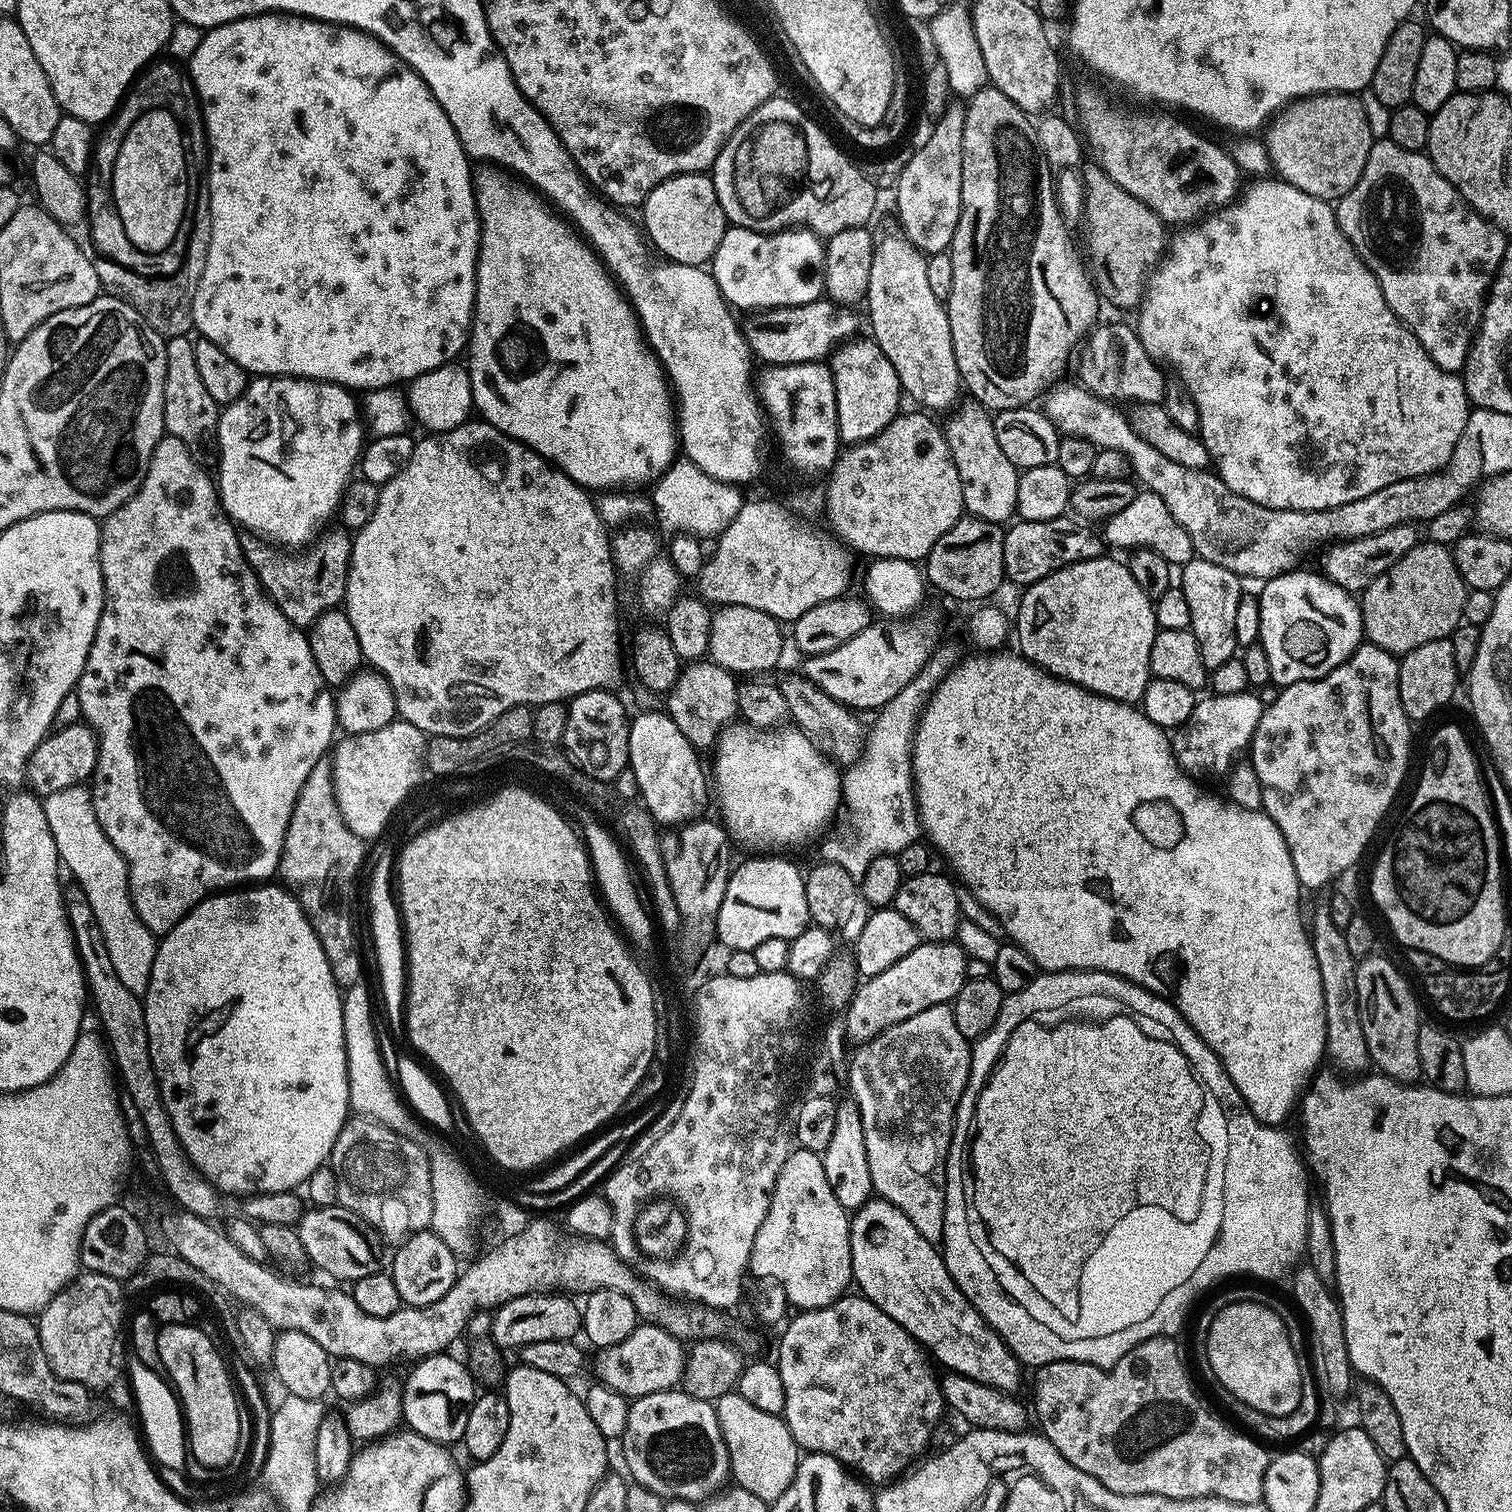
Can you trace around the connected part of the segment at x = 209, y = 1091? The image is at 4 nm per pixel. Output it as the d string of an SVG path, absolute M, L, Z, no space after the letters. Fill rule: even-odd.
M276 882L221 890L195 904L169 932L163 933L157 943L150 982L142 995L150 1058L156 1071L156 1080L160 1083L162 1102L170 1114L170 1122L174 1122L174 1130L188 1157L196 1163L205 1178L224 1194L290 1192L299 1189L299 1184L300 1187L307 1185L314 1170L325 1167L338 1134L350 1119L348 1063L342 1030L342 989L334 974L330 974L330 962L326 962L322 942L314 934L302 906L287 887L272 883Z

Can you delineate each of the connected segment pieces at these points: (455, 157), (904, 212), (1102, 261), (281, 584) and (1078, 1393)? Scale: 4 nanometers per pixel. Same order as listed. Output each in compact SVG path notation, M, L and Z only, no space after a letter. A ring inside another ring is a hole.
M265 14L265 15L263 15L263 16L247 16L247 17L246 17L246 18L242 18L242 19L241 19L241 20L235 20L235 21L234 21L234 22L226 22L226 23L225 23L225 24L220 24L220 25L218 25L218 27L217 27L217 28L210 28L210 29L207 29L207 31L205 31L205 32L204 32L204 33L203 33L203 35L201 35L201 37L200 37L200 41L199 41L199 42L198 42L198 50L194 50L194 54L193 54L193 55L192 55L192 58L191 58L191 60L189 60L189 61L187 61L187 64L186 64L186 68L187 68L187 71L188 71L188 72L189 72L189 73L190 73L190 83L191 83L191 85L192 85L192 87L193 87L193 89L194 89L194 91L195 91L195 93L196 93L196 95L197 95L197 97L199 97L199 99L200 99L200 100L201 100L201 101L204 101L204 100L208 100L208 102L207 102L207 103L206 103L206 102L205 102L205 101L204 101L204 103L203 103L203 106L202 106L202 119L203 119L203 121L204 121L204 123L205 123L205 125L206 125L206 145L207 145L207 144L208 144L208 166L207 166L207 165L206 165L206 177L207 177L207 180L208 180L208 209L207 209L207 211L206 211L206 219L207 219L207 220L208 220L208 221L209 221L209 222L210 222L210 254L206 254L206 270L202 270L202 274L201 274L201 275L200 275L200 276L199 276L199 277L198 277L198 290L194 290L194 306L193 306L193 307L192 307L192 323L193 323L193 325L194 325L194 328L195 328L195 331L196 331L196 332L197 332L197 333L198 333L198 332L199 332L199 331L200 331L200 333L199 333L199 335L200 335L200 336L201 336L201 337L203 337L203 339L205 339L205 340L209 340L209 341L210 341L210 342L214 342L214 346L218 346L218 350L222 350L222 351L223 351L223 352L225 352L225 353L226 353L226 354L230 354L230 358L234 358L234 362L238 362L238 366L242 366L242 367L243 367L243 368L244 368L244 371L245 371L245 372L247 372L247 373L249 373L249 374L263 374L263 375L266 375L266 376L290 376L290 377L293 377L293 378L303 378L303 379L306 379L306 380L319 380L319 381L321 381L321 382L327 382L327 383L330 383L330 384L343 384L343 385L344 385L344 387L345 387L345 388L347 388L347 389L349 389L349 390L357 390L357 389L356 389L356 388L364 388L364 389L363 389L363 390L371 390L371 389L377 389L377 388L390 388L390 387L393 387L393 386L400 386L400 385L403 385L403 384L404 384L404 383L405 383L405 382L411 382L411 381L412 381L412 380L414 380L414 379L416 379L416 378L418 378L418 377L419 377L419 376L420 376L420 375L422 375L422 374L426 374L426 373L427 373L427 372L428 372L428 371L432 371L432 370L434 370L434 369L435 369L435 368L436 368L436 367L440 367L440 366L442 366L442 365L443 365L443 364L451 364L451 363L453 363L453 361L455 361L455 360L456 360L456 359L457 359L457 357L456 357L456 355L458 355L458 354L459 354L459 352L460 352L460 355L461 355L461 353L463 353L463 352L464 352L464 351L465 351L465 348L466 348L466 345L467 345L467 343L468 343L468 338L469 338L469 335L470 335L470 333L471 333L471 331L472 331L472 310L473 310L473 308L475 308L475 307L476 307L476 258L477 258L477 256L479 256L479 254L480 254L480 242L481 242L481 239L482 239L482 225L481 225L481 222L480 222L480 214L479 214L479 211L478 211L478 196L477 196L477 193L476 193L476 192L475 192L475 191L474 191L474 184L473 184L473 188L472 188L472 168L471 168L471 166L472 166L472 167L473 167L473 165L472 165L472 164L471 164L471 163L470 163L470 157L469 157L469 155L468 155L468 153L467 153L467 152L465 152L465 151L464 151L464 147L463 147L463 146L462 146L462 142L461 142L461 141L460 141L460 139L459 139L459 138L458 138L458 134L457 134L457 133L456 133L456 131L455 131L455 130L454 130L454 126L453 126L453 125L452 125L452 123L451 123L451 122L450 122L450 118L446 118L446 110L442 110L442 106L441 106L441 105L440 105L440 104L439 104L439 102L437 102L437 101L436 101L436 99L435 99L435 98L434 98L434 94L433 94L433 93L432 93L432 92L431 92L431 90L429 90L429 88L428 88L428 87L427 87L427 86L426 86L426 82L425 82L425 81L424 81L424 79L422 79L422 77L420 77L420 75L419 75L419 74L417 74L417 72L416 72L416 71L415 71L415 70L413 70L413 69L412 69L412 67L410 67L410 66L409 66L409 64L406 64L406 63L404 63L404 61L402 61L402 60L399 60L399 58L397 58L397 56L395 56L395 54L394 54L394 53L393 53L393 52L391 52L391 51L390 51L390 50L389 50L389 48L385 48L385 47L384 47L384 45L383 45L383 44L381 44L381 43L380 43L380 41L379 41L379 40L375 40L375 39L373 39L373 37L372 37L372 36L370 36L370 35L368 35L368 34L367 34L367 33L365 33L365 32L359 32L359 31L357 31L357 29L356 29L356 28L345 28L345 27L343 27L343 26L341 26L341 25L338 25L338 24L330 24L330 23L327 23L327 22L325 22L325 21L322 21L322 20L310 20L310 19L308 19L308 17L306 17L306 16L293 16L293 15L291 15L291 14Z
M949 107L937 119L933 126L933 133L924 136L924 145L917 147L913 158L902 170L894 187L896 194L896 212L900 215L899 231L905 240L919 252L931 254L934 252L948 252L954 230L958 226L960 207L962 206L962 134L964 133L964 108Z
M1099 163L1087 164L1082 168L1083 223L1086 226L1088 224L1088 252L1096 259L1096 264L1104 275L1105 284L1099 285L1099 295L1103 299L1105 296L1116 308L1139 309L1145 303L1146 289L1154 269L1166 256L1166 225L1158 218L1158 214L1154 214L1154 210L1138 202L1138 198L1114 183Z
M336 532L333 534L333 536L328 537L326 540L322 541L321 539L318 543L315 543L308 551L310 551L306 556L300 556L304 554L296 554L293 556L296 556L294 558L288 558L286 556L256 556L251 557L250 563L255 571L257 580L260 581L261 585L265 589L272 588L271 595L274 597L274 602L278 606L278 610L282 610L282 614L286 614L286 618L290 623L294 625L296 628L303 628L307 629L309 626L311 626L315 621L319 618L319 616L322 616L326 614L327 612L331 612L333 610L339 609L341 605L344 604L344 589L348 582L348 566L352 562L352 542L353 537L351 535L347 536L344 532Z
M1155 1336L1150 1338L1146 1342L1142 1342L1138 1346L1134 1346L1134 1350L1130 1350L1130 1354L1126 1354L1122 1359L1119 1360L1113 1368L1099 1368L1093 1364L1083 1364L1077 1360L1059 1360L1058 1362L1050 1362L1049 1364L1041 1364L1035 1369L1036 1372L1036 1412L1034 1408L1034 1420L1038 1425L1039 1431L1045 1438L1052 1443L1053 1446L1058 1450L1058 1454L1062 1454L1062 1458L1066 1458L1066 1462L1070 1462L1070 1466L1074 1466L1078 1470L1082 1470L1082 1474L1086 1474L1090 1478L1094 1478L1102 1486L1106 1486L1106 1489L1110 1490L1116 1496L1161 1496L1162 1498L1170 1498L1171 1500L1197 1500L1203 1496L1216 1496L1219 1500L1229 1500L1235 1504L1241 1506L1247 1506L1247 1504L1259 1505L1264 1499L1264 1475L1268 1469L1268 1461L1270 1459L1270 1452L1267 1452L1265 1445L1261 1443L1259 1439L1253 1438L1247 1431L1241 1430L1239 1427L1231 1428L1226 1421L1220 1416L1215 1416L1206 1405L1200 1401L1200 1396L1196 1393L1196 1388L1192 1385L1192 1376L1188 1373L1188 1368L1184 1365L1184 1356L1180 1353L1179 1339L1171 1336Z

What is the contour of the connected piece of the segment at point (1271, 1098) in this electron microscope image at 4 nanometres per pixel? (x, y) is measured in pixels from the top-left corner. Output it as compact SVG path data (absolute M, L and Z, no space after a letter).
M992 654L988 658L965 659L963 663L955 667L951 673L941 681L932 695L927 707L919 717L917 734L915 736L913 769L914 769L914 793L918 799L919 814L923 820L926 832L936 838L941 848L950 856L953 864L960 870L961 874L968 879L969 884L976 890L977 894L996 912L1004 928L1008 931L1007 939L1016 943L1020 948L1030 954L1030 958L1036 963L1037 969L1045 972L1066 972L1069 970L1095 970L1097 972L1112 972L1121 976L1124 980L1130 980L1134 984L1156 996L1163 996L1169 1001L1175 1002L1180 1017L1193 1028L1202 1038L1206 1046L1210 1046L1212 1053L1224 1064L1224 1069L1229 1078L1234 1082L1238 1094L1248 1104L1248 1109L1260 1119L1262 1124L1273 1126L1283 1125L1287 1118L1288 1111L1293 1111L1294 1103L1305 1085L1306 1079L1313 1071L1312 1066L1319 1058L1321 1052L1325 1051L1327 1042L1327 1030L1324 1025L1324 1004L1322 982L1319 978L1318 962L1315 960L1314 950L1310 939L1309 929L1306 927L1306 920L1300 917L1300 892L1302 885L1298 874L1294 870L1294 862L1290 858L1290 850L1286 846L1286 838L1278 830L1278 826L1268 817L1268 813L1261 810L1246 810L1242 806L1232 803L1227 798L1219 800L1208 792L1203 792L1188 774L1176 761L1176 754L1172 750L1172 741L1169 733L1159 728L1139 707L1131 704L1122 704L1118 700L1107 700L1104 696L1098 696L1088 692L1068 680L1058 680L1049 675L1043 669L1024 659L1019 654L1013 656L1000 656L1004 654Z

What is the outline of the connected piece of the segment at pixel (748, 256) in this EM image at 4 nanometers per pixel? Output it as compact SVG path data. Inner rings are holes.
M729 226L710 261L720 292L733 309L798 308L821 299L824 290L824 244L815 232L793 226L778 232L755 232Z

